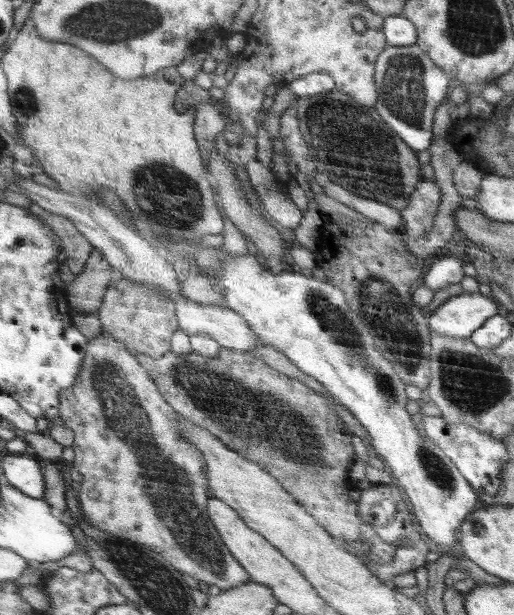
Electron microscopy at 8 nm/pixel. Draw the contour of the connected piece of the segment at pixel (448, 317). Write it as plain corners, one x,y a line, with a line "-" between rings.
463,292
452,296
431,313
431,331
455,338
469,338
481,329
490,318
497,315
497,305
492,297
480,292

